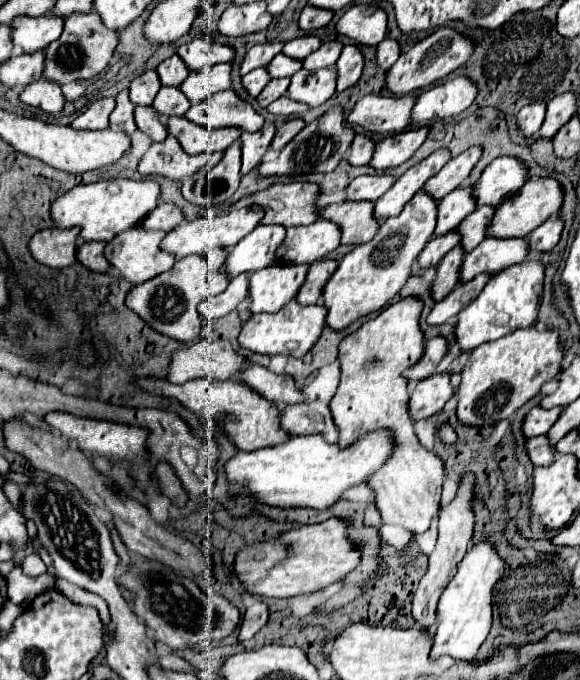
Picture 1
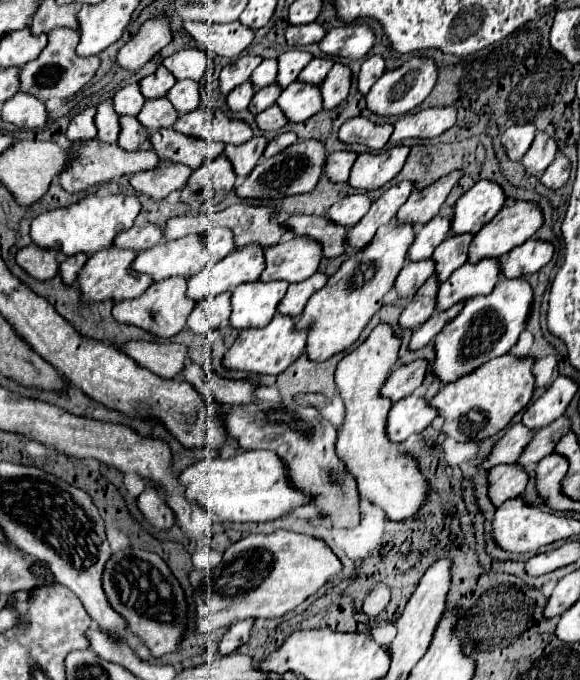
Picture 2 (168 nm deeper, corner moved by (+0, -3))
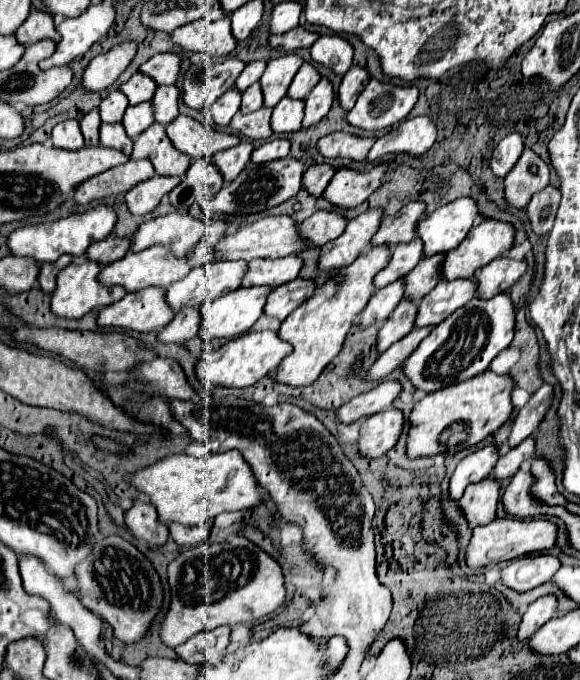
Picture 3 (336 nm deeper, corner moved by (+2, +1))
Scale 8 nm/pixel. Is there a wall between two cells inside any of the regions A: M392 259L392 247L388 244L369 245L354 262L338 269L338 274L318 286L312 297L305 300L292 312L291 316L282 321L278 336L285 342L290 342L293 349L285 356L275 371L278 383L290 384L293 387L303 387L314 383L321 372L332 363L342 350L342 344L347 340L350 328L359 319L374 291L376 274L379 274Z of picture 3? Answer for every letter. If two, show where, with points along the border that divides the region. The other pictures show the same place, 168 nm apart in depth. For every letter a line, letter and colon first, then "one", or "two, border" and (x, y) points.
A: one

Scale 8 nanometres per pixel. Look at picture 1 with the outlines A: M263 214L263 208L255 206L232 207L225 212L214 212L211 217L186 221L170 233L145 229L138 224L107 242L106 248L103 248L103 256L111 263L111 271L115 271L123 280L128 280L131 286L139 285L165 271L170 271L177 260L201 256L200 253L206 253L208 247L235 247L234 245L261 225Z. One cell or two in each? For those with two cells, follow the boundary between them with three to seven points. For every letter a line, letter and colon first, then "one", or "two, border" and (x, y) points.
A: two, border (167, 232), (162, 238), (160, 247), (177, 259)

